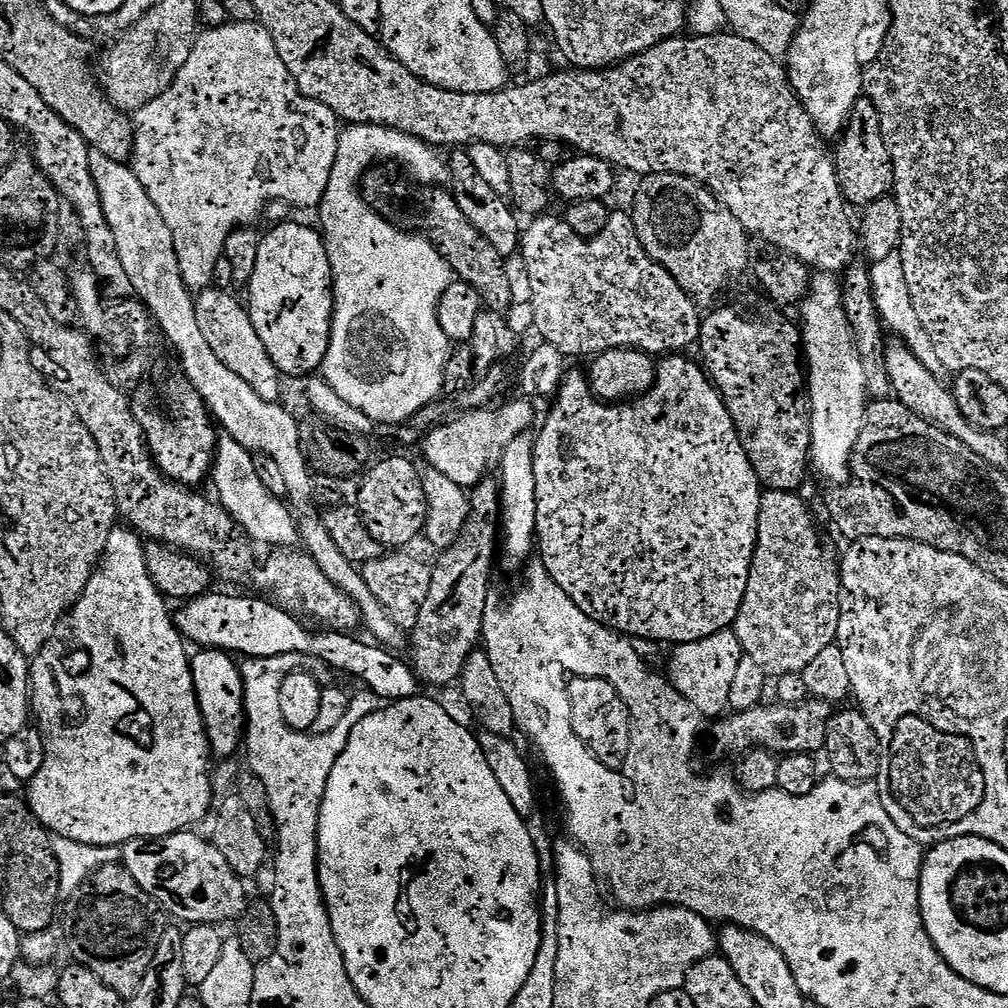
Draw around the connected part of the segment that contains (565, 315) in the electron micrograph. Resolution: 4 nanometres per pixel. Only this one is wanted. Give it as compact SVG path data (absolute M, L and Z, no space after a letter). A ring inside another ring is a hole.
M613 211L609 218L608 225L596 237L584 239L571 229L567 222L559 215L541 214L531 221L532 224L523 229L522 239L520 241L519 251L522 253L526 262L526 270L530 270L530 290L532 291L532 301L534 302L534 332L540 335L539 339L543 343L550 346L556 346L565 358L572 356L588 356L587 358L595 358L600 356L606 350L614 350L615 348L638 348L641 352L651 354L653 357L660 358L665 354L680 354L697 343L700 339L700 322L702 319L701 309L695 300L686 294L686 290L682 290L682 286L678 286L678 282L674 282L674 278L669 274L661 264L654 262L650 258L650 254L646 254L646 250L642 246L642 242L636 233L636 227L632 221L631 215L627 211Z

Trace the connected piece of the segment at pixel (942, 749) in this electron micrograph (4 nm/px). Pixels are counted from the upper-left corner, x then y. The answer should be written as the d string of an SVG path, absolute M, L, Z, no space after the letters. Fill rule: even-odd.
M917 716L902 718L902 722L898 722L892 732L886 748L887 774L888 789L883 789L882 806L886 806L890 818L894 818L902 831L910 833L918 841L922 841L924 830L945 828L948 824L962 822L962 818L974 814L974 810L982 806L982 798L986 794L986 778L971 742L957 732L938 730L929 720Z

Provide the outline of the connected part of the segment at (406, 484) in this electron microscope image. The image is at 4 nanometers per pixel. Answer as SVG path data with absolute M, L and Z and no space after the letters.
M388 456L385 460L379 460L363 473L359 481L360 493L354 499L354 504L360 509L362 522L373 538L385 549L400 550L424 531L428 507L420 481L421 469L415 468L404 456Z

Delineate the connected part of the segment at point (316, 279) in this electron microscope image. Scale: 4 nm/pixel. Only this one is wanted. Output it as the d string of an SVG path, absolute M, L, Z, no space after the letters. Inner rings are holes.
M289 222L269 227L269 232L265 231L261 235L258 262L254 265L254 274L246 286L246 307L250 314L250 322L254 322L254 330L258 330L258 338L262 338L262 346L266 346L266 354L270 354L277 370L285 377L308 378L323 369L326 350L330 346L332 267L326 254L323 235L315 227L307 228L304 224L296 223Z

